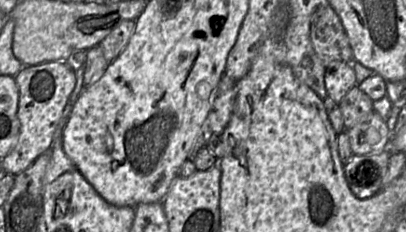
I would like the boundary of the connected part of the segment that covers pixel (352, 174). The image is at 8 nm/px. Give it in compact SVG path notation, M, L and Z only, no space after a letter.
M387 151L366 155L352 155L343 165L348 186L358 199L368 199L383 188L383 178L388 170Z

